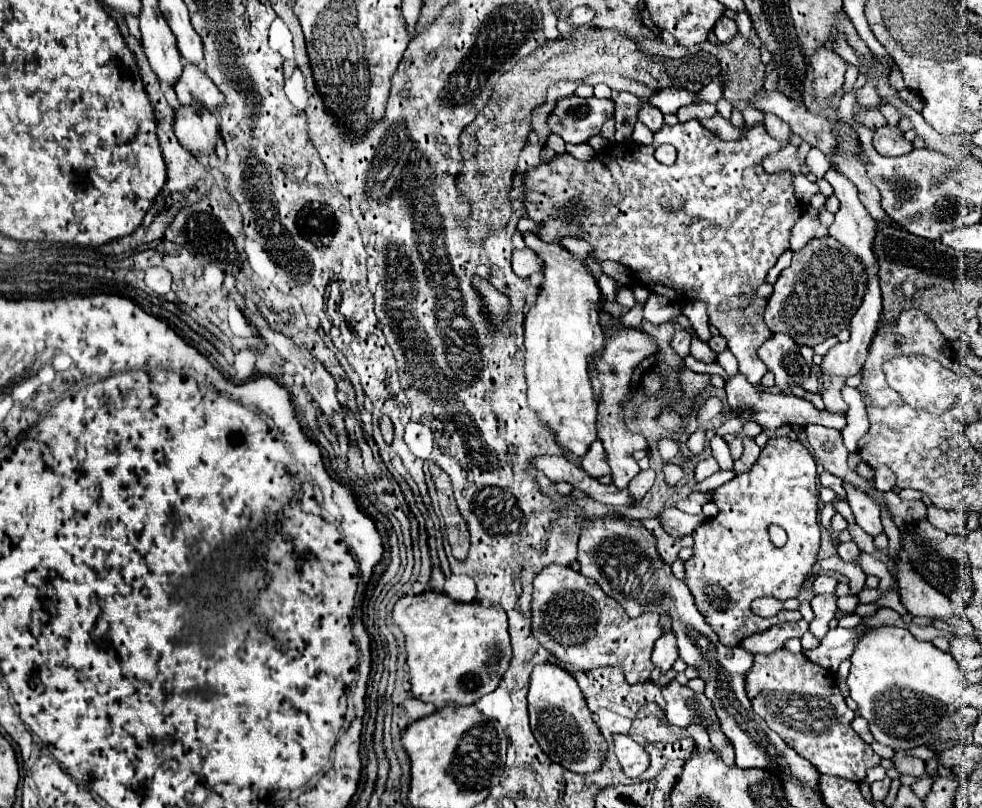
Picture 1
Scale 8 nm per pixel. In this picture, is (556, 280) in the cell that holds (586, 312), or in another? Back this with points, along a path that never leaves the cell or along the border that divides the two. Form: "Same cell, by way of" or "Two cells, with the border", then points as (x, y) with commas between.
Same cell, by way of (563, 303)

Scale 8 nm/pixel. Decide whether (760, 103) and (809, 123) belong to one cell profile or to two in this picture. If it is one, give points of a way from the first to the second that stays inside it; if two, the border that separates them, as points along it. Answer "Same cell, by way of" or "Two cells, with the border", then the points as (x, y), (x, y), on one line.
Same cell, by way of (784, 111)

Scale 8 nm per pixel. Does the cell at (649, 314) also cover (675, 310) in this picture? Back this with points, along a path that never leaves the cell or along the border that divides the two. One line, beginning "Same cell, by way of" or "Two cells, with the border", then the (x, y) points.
Same cell, by way of (662, 312)

